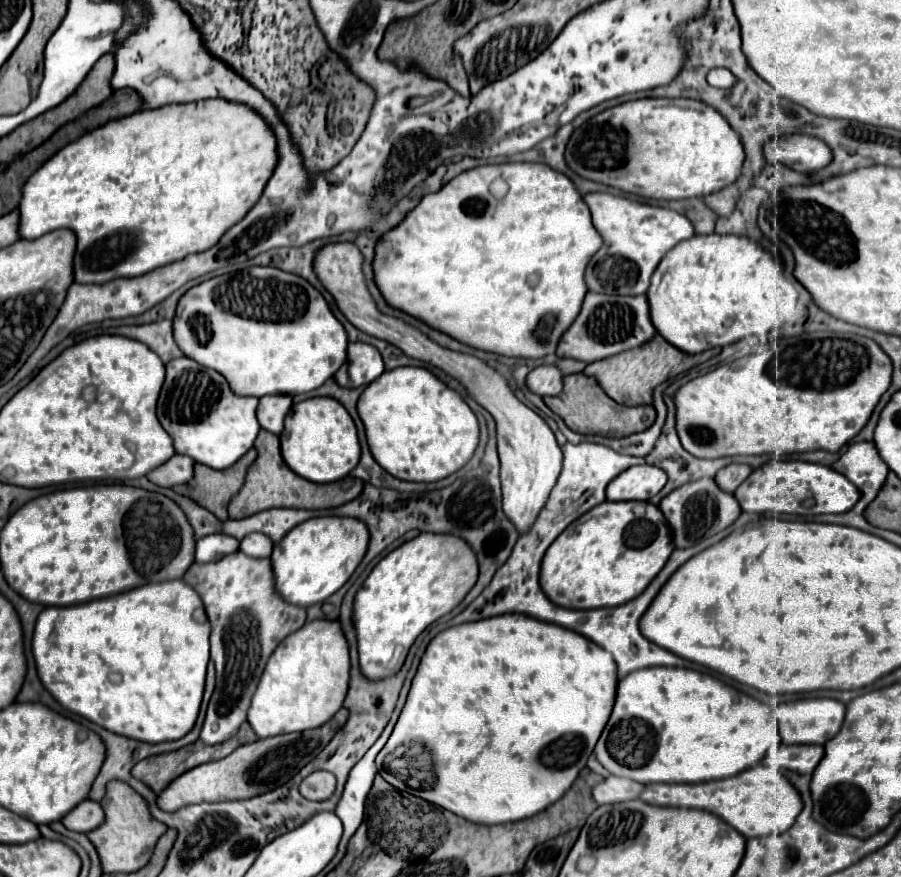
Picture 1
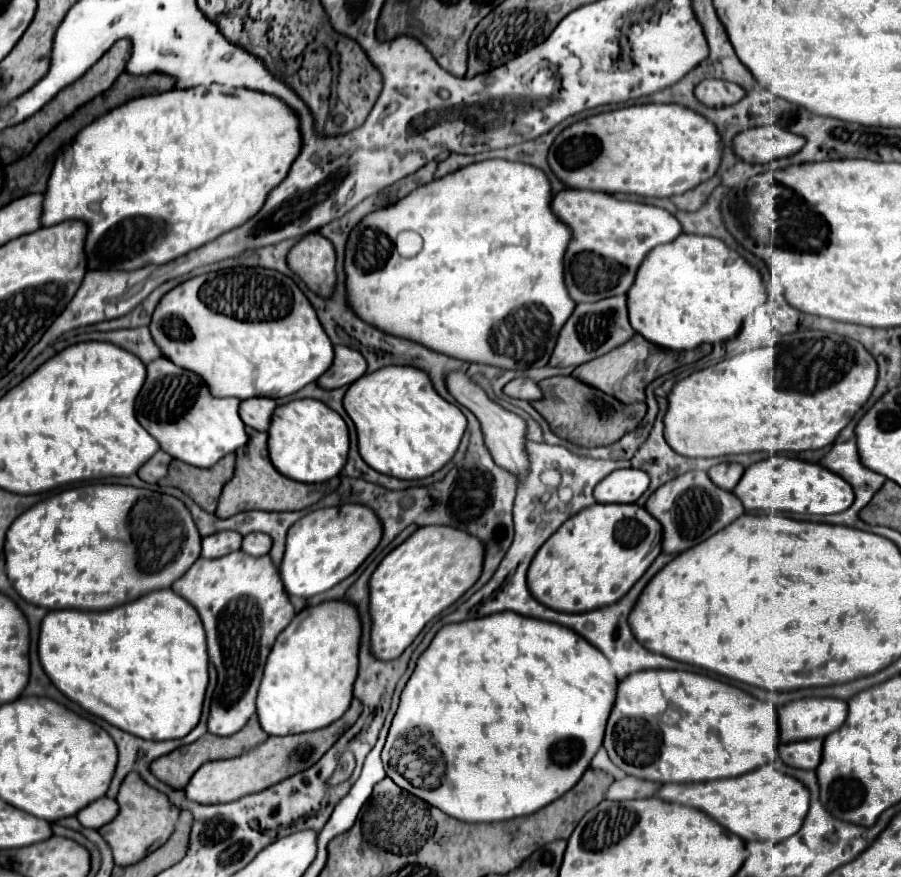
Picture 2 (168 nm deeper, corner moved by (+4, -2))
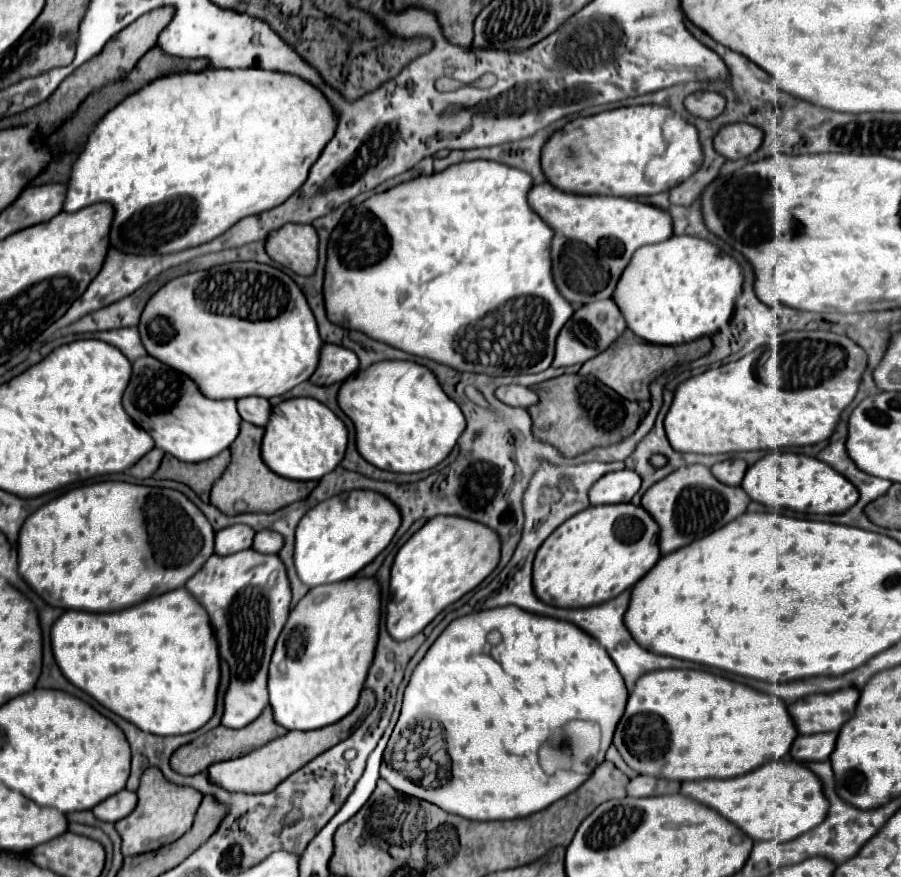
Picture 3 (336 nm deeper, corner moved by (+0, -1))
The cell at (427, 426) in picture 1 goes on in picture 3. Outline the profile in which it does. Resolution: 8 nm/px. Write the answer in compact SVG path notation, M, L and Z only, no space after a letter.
M378 361L364 371L356 371L342 383L338 405L354 421L358 453L378 469L396 473L418 473L436 467L448 457L466 427L460 407L440 389L436 375L414 361Z

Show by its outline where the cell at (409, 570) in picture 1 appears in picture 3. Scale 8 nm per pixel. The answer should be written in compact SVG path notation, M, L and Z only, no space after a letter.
M438 515L430 519L420 531L416 531L402 545L402 549L394 559L392 579L390 579L392 601L388 603L388 615L386 615L388 633L392 633L396 641L414 637L450 603L458 601L462 595L466 595L476 585L480 585L496 569L498 561L500 561L500 537L494 529L488 529L478 521L468 521L466 517L456 517L456 515Z

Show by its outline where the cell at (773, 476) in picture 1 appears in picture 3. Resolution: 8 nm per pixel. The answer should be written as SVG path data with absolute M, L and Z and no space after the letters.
M770 451L744 475L742 489L752 501L768 507L786 507L800 513L842 513L858 501L856 487L826 463L800 453Z

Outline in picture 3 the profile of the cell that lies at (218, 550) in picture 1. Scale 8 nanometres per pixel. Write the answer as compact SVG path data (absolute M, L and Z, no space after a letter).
M230 525L228 529L222 529L216 533L216 547L214 551L218 555L232 555L244 549L252 547L256 531L248 525Z

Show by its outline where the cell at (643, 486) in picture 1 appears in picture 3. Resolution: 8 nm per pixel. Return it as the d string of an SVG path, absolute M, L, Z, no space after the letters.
M624 469L624 471L614 471L606 473L600 477L590 493L590 505L608 505L608 503L628 503L636 491L640 489L640 475L636 471Z

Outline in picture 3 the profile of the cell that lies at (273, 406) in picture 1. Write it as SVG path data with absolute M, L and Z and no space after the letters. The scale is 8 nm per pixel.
M244 397L238 401L238 413L244 421L264 427L270 419L270 403L264 397Z

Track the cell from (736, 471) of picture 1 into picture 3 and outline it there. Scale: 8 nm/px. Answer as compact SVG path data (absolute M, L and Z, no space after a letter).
M726 459L722 463L712 465L714 477L718 481L722 481L724 485L740 485L746 469L748 469L748 465L742 459Z

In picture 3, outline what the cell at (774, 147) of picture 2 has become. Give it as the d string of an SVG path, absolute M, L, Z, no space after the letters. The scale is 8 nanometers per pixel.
M748 123L724 125L714 137L714 149L726 159L744 159L764 141L764 133Z

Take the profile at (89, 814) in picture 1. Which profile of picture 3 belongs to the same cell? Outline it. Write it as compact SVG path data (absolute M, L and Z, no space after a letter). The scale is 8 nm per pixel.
M122 789L120 793L108 797L106 801L102 801L100 805L96 805L92 811L100 821L110 821L116 823L120 819L124 819L128 813L132 813L132 809L136 807L136 793Z

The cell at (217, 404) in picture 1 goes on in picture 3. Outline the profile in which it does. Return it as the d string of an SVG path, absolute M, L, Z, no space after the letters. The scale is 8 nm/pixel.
M150 355L132 363L132 377L124 391L122 405L134 423L150 433L156 447L188 463L206 461L228 449L236 439L242 421L234 399L214 401L204 397L190 377L166 367Z

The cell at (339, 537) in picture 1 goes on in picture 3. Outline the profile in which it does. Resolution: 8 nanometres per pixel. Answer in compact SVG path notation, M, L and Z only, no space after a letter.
M354 489L350 493L320 501L300 519L300 525L296 529L294 563L298 577L308 587L354 577L380 551L386 549L400 523L400 511L388 497L376 491Z

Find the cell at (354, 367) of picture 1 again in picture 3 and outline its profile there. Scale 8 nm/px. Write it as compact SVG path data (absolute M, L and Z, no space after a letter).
M322 345L320 363L310 381L314 385L332 385L348 379L358 369L358 357L340 345Z

